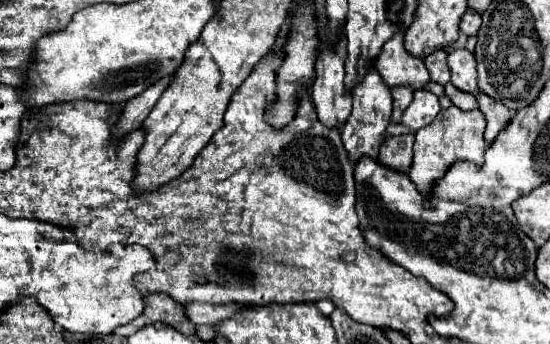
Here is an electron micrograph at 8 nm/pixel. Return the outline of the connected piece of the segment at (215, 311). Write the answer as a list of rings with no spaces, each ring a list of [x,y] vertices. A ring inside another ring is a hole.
[[[185,303],[185,315],[191,323],[195,325],[215,325],[227,317],[231,317],[233,313],[245,309],[243,305],[237,303],[227,303],[227,305],[213,305],[213,303]]]

